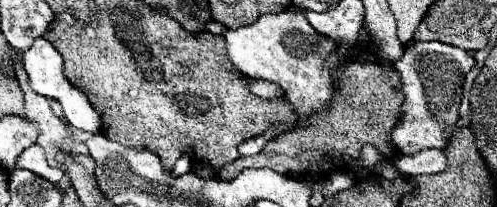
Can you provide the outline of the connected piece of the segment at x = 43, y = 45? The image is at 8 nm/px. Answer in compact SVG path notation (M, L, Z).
M45 38L35 40L33 46L27 52L23 52L23 64L25 64L25 72L29 76L29 86L41 96L55 98L63 106L63 114L73 128L79 128L85 132L99 132L99 126L101 126L99 114L91 108L87 96L83 96L83 92L79 92L79 88L71 86L69 80L63 76L63 60L61 60L59 52Z

